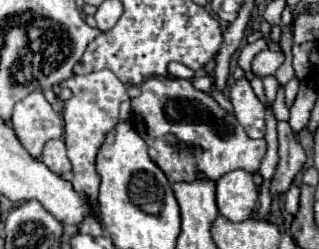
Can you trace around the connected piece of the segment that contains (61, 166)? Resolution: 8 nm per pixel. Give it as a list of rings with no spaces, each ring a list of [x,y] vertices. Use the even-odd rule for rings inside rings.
[[[53,139],[45,143],[41,161],[53,171],[53,173],[69,173],[71,171],[71,163],[67,159],[67,149],[65,143],[61,139]]]

